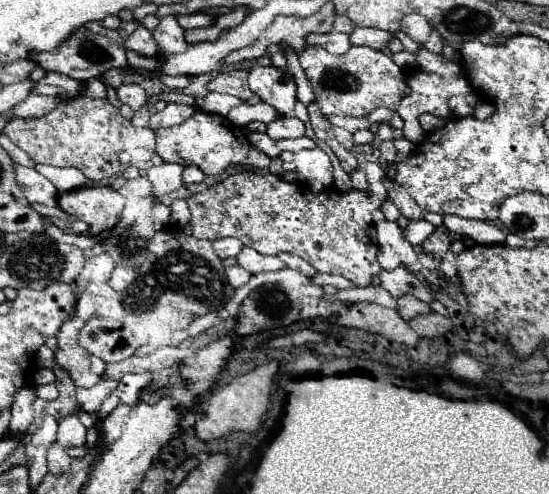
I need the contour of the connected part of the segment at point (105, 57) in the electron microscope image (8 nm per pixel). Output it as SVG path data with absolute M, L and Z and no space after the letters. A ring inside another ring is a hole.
M101 22L83 24L81 28L73 30L73 34L65 42L61 42L55 52L31 52L29 60L33 60L45 72L57 72L75 80L91 80L111 68L121 68L127 64L125 46L119 30L105 28Z

